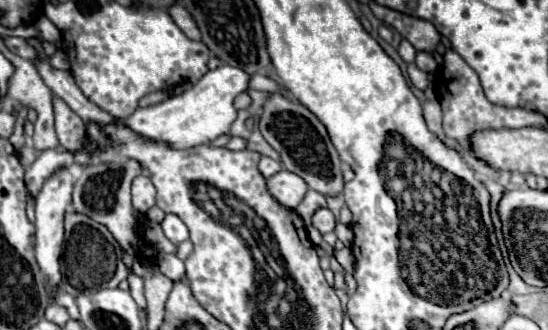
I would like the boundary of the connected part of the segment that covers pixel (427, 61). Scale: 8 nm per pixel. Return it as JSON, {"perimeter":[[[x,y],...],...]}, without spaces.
{"perimeter":[[[418,52],[416,54],[416,66],[420,70],[424,70],[424,72],[434,72],[438,68],[436,58],[432,54],[428,54],[428,52]]]}

